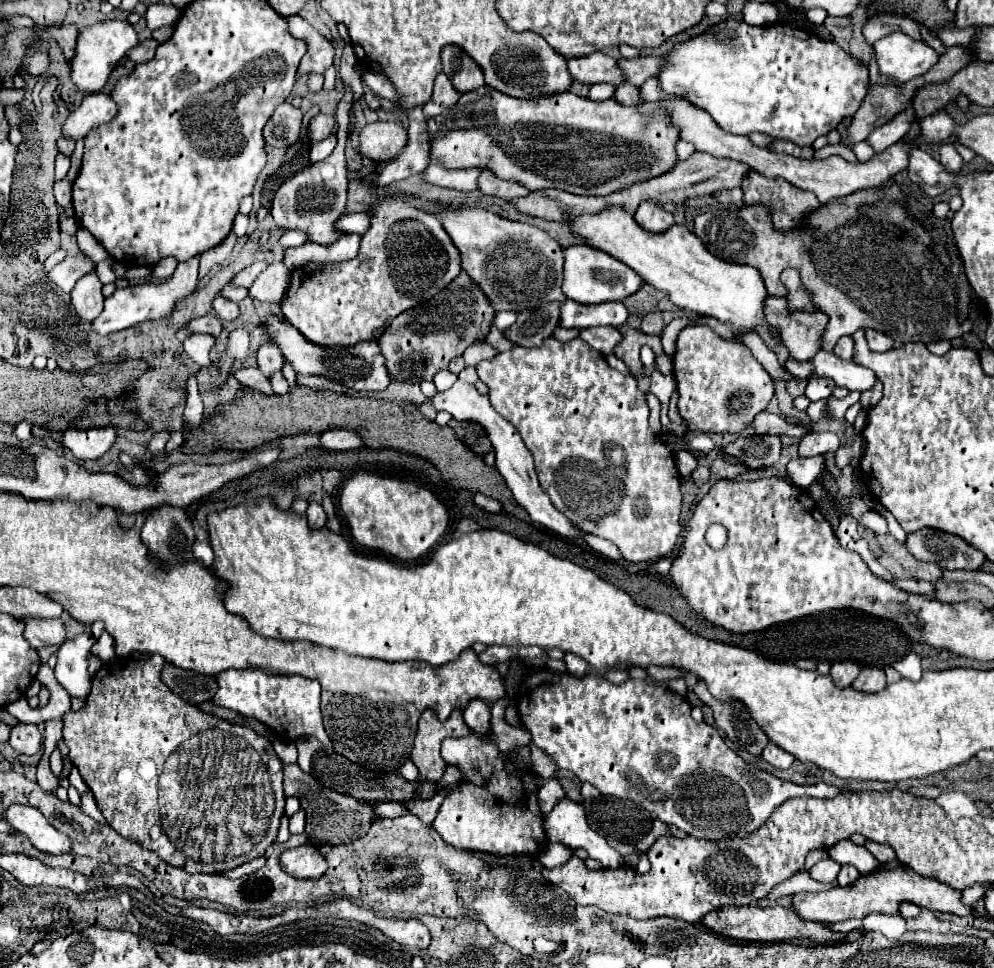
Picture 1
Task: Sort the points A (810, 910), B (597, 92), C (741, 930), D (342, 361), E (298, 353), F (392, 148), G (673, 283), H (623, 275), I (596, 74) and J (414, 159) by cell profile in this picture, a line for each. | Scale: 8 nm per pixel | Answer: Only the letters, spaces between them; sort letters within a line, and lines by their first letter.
A
B
C
D E
F
G
H
I
J

